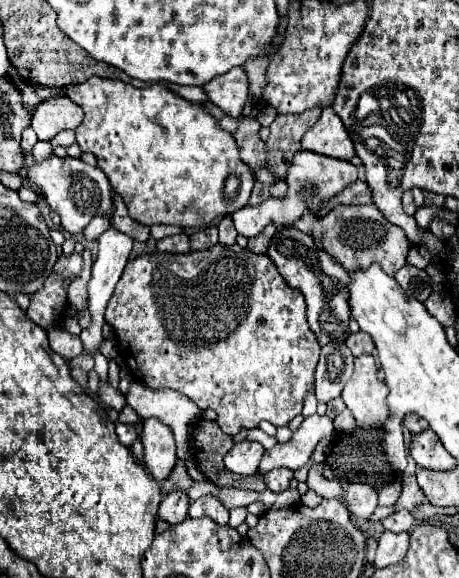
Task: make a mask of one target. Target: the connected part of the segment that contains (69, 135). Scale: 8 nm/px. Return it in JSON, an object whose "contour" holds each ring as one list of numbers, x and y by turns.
{"contour":[[62,130,62,132,58,132,58,134,50,140,52,148,56,148,56,146,70,146,70,144,74,144,74,142,76,142,74,130]]}

